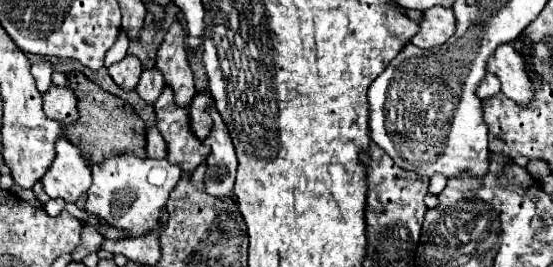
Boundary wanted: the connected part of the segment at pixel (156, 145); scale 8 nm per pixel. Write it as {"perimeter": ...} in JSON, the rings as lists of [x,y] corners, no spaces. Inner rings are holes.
{"perimeter":[[[151,127],[145,131],[145,151],[147,151],[147,157],[151,159],[165,159],[167,155],[167,145],[163,143],[163,137],[159,137],[159,131],[157,127]]]}

